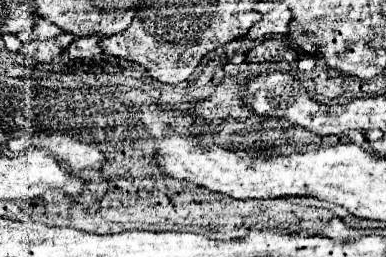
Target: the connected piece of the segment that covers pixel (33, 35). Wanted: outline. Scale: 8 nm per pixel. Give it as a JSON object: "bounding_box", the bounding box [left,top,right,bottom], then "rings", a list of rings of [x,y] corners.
{"bounding_box":[18,17,62,43],"rings":[[[38,17],[38,21],[28,29],[28,31],[24,31],[24,33],[20,33],[18,37],[22,39],[22,43],[30,43],[30,41],[44,41],[44,39],[52,39],[52,37],[58,37],[62,31],[58,29],[58,27],[54,27],[54,25],[50,25],[48,21],[44,21],[44,19],[40,19]]]}

